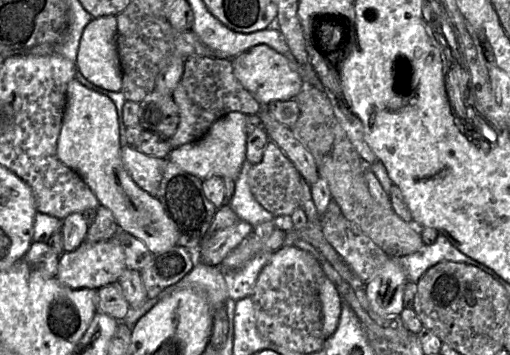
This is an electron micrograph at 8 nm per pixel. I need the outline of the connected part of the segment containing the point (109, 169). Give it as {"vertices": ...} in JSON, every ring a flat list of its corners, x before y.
{"vertices":[[76,78,67,85,57,156,64,165,81,176,99,203,113,213,118,227,140,239,153,254,177,245,181,233,166,214,160,200,141,189,123,164,114,103,106,95,85,87]]}

